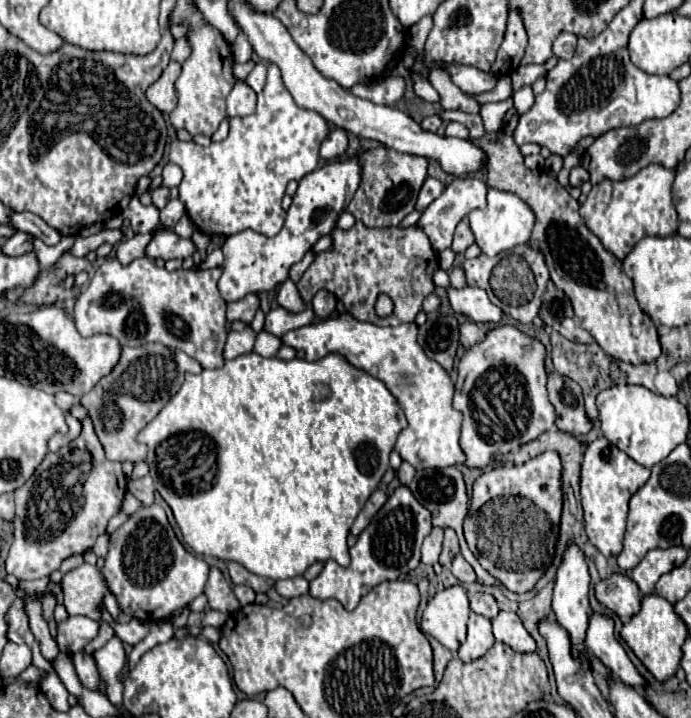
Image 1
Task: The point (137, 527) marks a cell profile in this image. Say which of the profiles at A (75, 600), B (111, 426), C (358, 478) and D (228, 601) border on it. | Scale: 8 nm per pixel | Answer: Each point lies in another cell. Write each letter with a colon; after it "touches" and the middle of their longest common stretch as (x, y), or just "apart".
A: touches (103, 577)
B: apart
C: touches (193, 551)
D: touches (206, 580)

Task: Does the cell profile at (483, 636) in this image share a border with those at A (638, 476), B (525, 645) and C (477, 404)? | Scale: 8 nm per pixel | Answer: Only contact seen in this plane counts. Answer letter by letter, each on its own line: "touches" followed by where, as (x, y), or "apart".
A: apart
B: touches (492, 630)
C: apart

